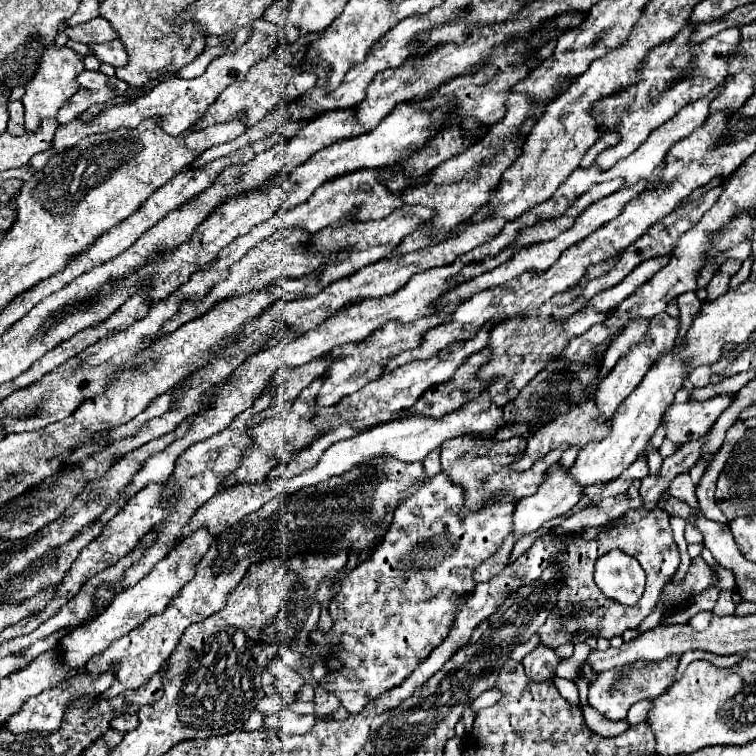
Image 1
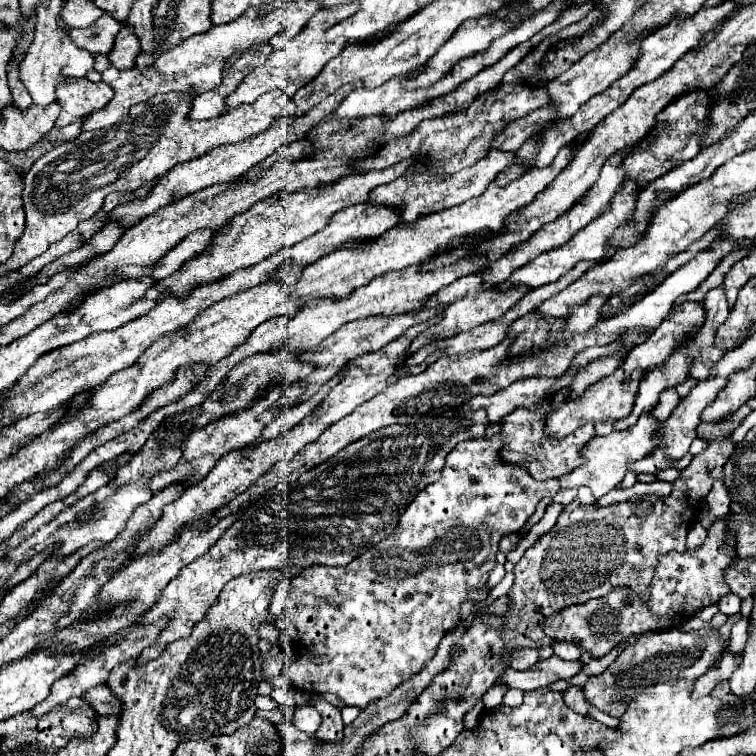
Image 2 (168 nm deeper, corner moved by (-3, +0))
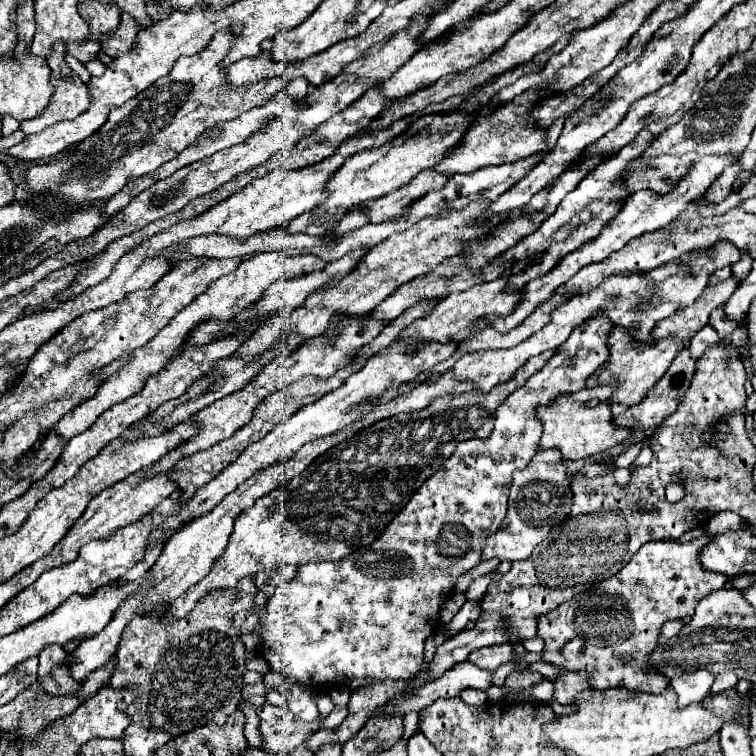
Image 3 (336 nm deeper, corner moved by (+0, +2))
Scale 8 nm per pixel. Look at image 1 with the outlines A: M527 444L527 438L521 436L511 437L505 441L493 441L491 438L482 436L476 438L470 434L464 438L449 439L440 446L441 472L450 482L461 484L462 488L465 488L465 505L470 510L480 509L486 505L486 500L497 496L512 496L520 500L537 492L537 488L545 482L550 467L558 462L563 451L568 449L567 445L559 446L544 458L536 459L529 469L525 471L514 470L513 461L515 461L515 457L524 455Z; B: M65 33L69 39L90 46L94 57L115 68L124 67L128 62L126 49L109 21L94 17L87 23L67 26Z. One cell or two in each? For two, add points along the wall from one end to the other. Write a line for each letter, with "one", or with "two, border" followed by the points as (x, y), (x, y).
A: one
B: two, border (118, 38), (94, 43), (90, 46)

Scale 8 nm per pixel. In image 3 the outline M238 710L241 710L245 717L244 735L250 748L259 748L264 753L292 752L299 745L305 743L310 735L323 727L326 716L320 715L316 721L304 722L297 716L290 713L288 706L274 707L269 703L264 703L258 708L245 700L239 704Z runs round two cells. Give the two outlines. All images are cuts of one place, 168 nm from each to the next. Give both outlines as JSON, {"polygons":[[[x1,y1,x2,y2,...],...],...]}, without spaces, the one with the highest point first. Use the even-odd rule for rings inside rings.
{"polygons":[[[248,701,239,704,238,710,241,710,245,717,244,735,250,748,259,748,261,742,260,732,258,732,260,720,257,716,257,708]],[[267,702,258,707,256,712,260,720,259,750,264,753,294,751,305,743,310,735,323,727,326,718,325,715,320,715,316,721,304,722,293,716,288,706,274,707]]]}

